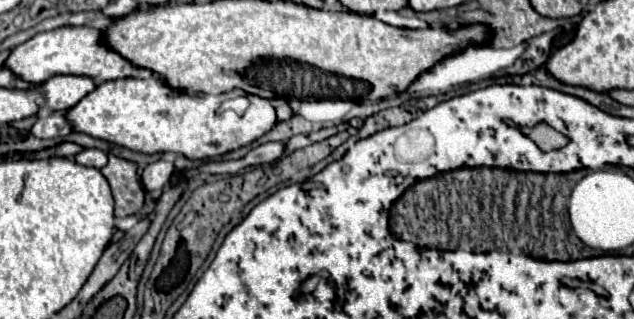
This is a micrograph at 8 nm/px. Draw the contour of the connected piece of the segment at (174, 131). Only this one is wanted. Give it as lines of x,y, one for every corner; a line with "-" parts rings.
150,77
150,79
116,79
116,81
106,81
100,83
100,87
96,87
96,91
92,91
92,95
88,95
88,99
82,99
76,107
72,107
72,111
66,111
68,121
72,123
74,131
122,145
126,149
138,151
138,153
180,153
192,161
202,161
202,159
212,159
218,155
224,155
228,151
246,147
250,143
254,143
256,139
260,139
264,133
268,133
274,125
276,125
276,109
270,105
268,99
256,97
256,95
248,95
250,99
250,107
244,113
244,117
223,117
218,114
218,107
222,105
222,101
240,95
240,89
234,89
232,93
222,93
222,95
188,95
182,89
174,89
168,87
168,83
162,77

